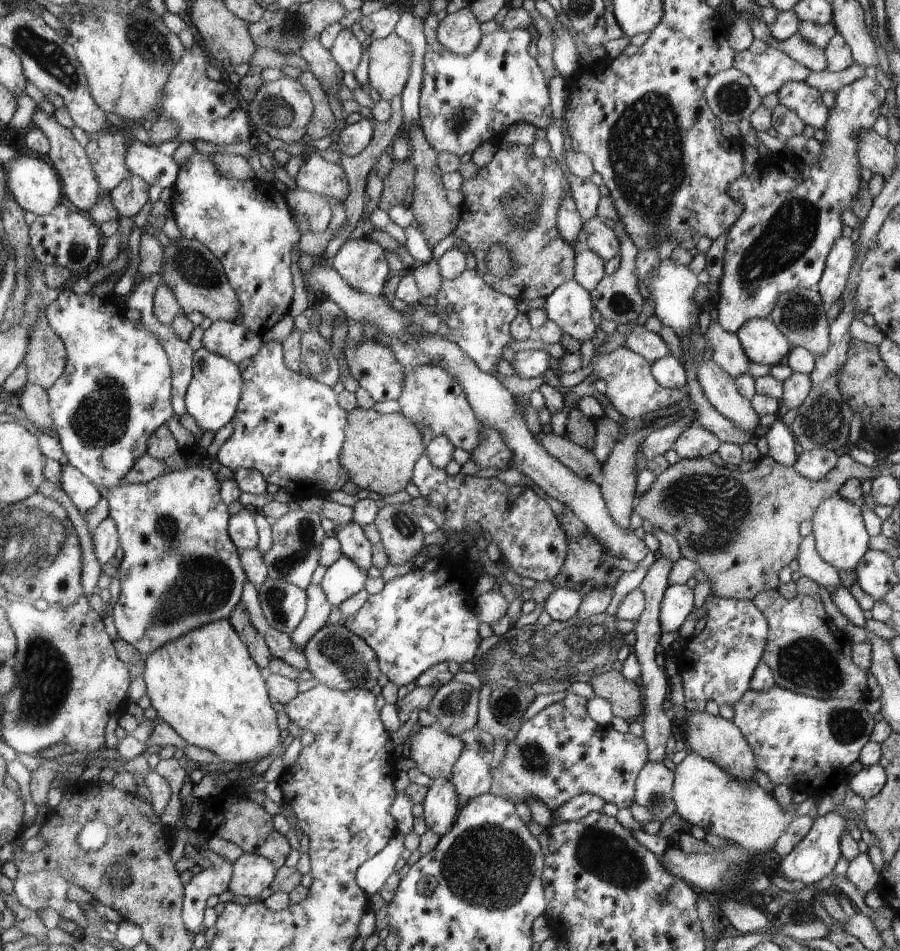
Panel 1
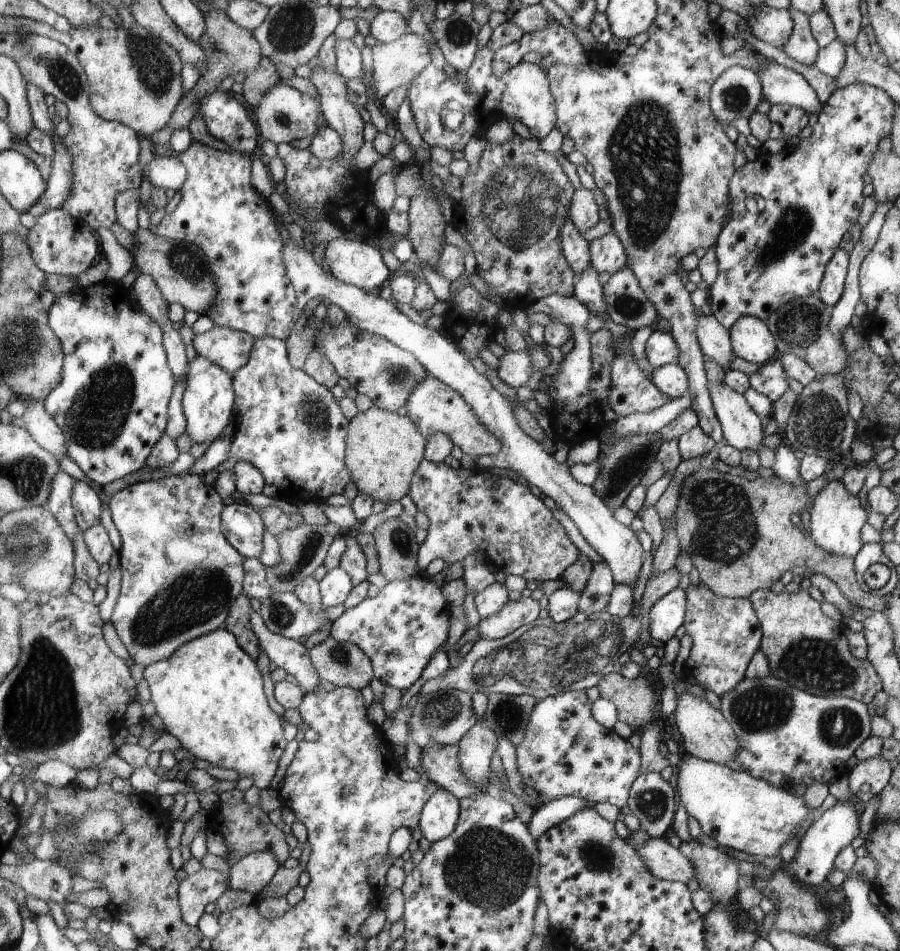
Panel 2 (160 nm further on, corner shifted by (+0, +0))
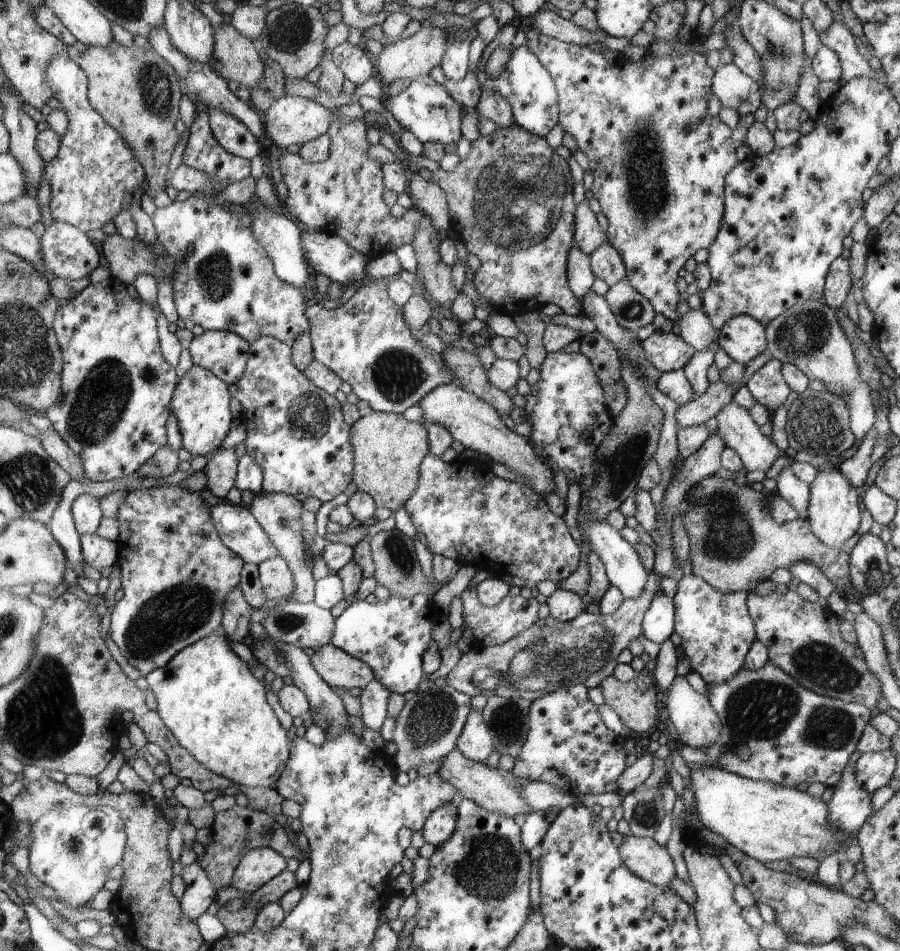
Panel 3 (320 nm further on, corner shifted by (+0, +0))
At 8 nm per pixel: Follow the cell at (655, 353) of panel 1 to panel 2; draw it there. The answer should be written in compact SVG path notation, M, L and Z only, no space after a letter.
M655 331L646 340L645 352L642 354L643 361L654 369L666 364L678 363L678 346L670 332Z

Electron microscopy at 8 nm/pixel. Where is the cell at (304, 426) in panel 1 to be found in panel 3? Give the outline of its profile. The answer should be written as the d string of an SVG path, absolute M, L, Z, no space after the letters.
M264 336L251 344L249 360L243 377L231 384L232 398L242 405L240 418L246 425L245 444L263 472L263 491L284 493L300 499L332 500L352 482L351 426L342 420L340 402L314 386L301 370L294 366L291 345L279 339Z

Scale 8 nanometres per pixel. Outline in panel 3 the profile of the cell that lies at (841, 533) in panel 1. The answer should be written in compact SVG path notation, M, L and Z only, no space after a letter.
M838 469L819 472L810 485L807 518L810 530L816 538L819 538L826 546L850 554L852 549L846 547L845 542L852 538L859 528L861 513L864 510L859 498L860 488L854 488Z

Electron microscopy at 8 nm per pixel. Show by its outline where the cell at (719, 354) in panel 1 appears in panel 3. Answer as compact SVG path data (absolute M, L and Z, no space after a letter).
M691 309L681 316L680 322L676 322L673 331L696 351L717 346L718 336L720 336L720 332L712 326L710 318L701 309Z

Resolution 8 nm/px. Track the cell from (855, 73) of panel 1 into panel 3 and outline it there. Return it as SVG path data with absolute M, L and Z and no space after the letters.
M835 19L833 24L830 24L830 28L826 32L820 32L819 36L822 45L828 46L836 52L841 65L841 78L846 82L860 78L860 76L878 82L878 79L882 77L860 54L854 35L840 20Z

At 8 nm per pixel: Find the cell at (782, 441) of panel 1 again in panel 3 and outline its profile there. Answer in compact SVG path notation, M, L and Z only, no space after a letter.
M791 464L780 473L777 482L776 494L780 495L796 512L800 518L808 518L810 485L802 482L794 472Z

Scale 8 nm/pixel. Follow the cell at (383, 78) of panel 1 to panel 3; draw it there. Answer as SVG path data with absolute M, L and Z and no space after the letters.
M423 23L422 28L413 36L383 46L382 52L374 58L375 75L386 86L398 79L413 80L417 75L430 74L436 66L441 65L444 52L446 52L446 32L438 26Z

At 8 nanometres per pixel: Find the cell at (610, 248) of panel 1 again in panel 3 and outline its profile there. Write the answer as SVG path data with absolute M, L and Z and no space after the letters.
M602 242L589 258L594 277L604 280L609 287L627 280L627 271L622 256L610 242Z

